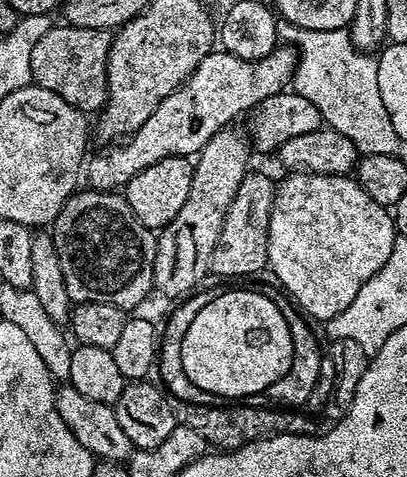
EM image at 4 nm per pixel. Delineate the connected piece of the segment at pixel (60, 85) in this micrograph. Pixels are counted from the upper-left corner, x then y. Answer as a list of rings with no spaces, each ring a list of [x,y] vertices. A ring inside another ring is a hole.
[[[52,25],[31,50],[31,83],[65,97],[69,105],[84,113],[102,111],[107,106],[107,62],[112,38],[107,29]]]

